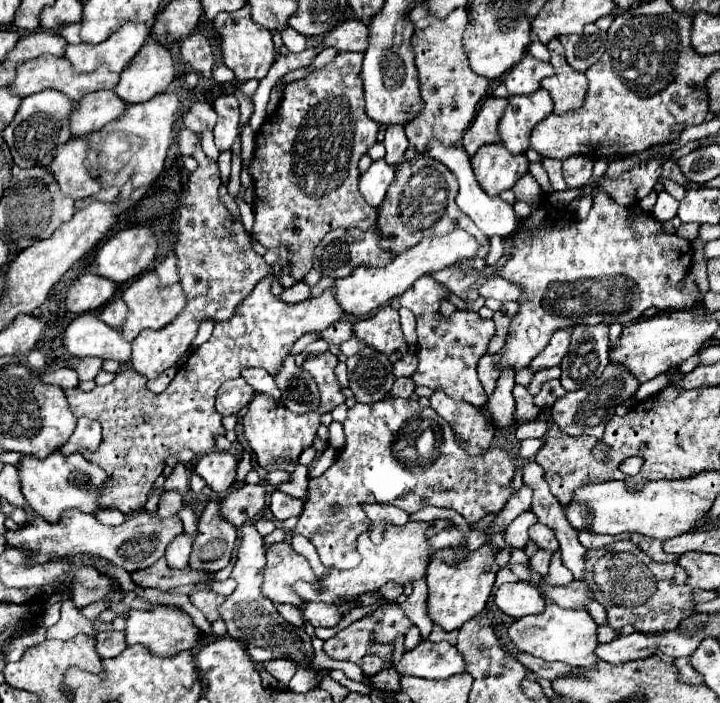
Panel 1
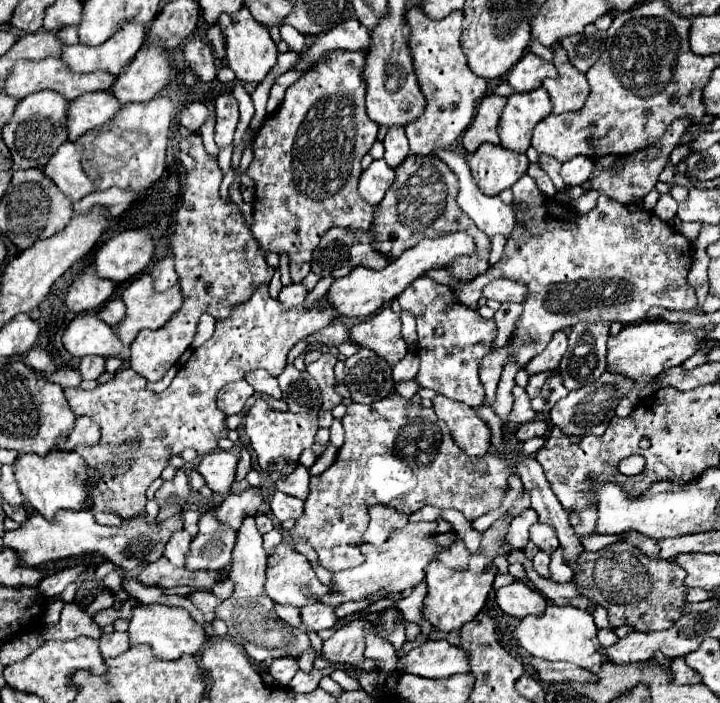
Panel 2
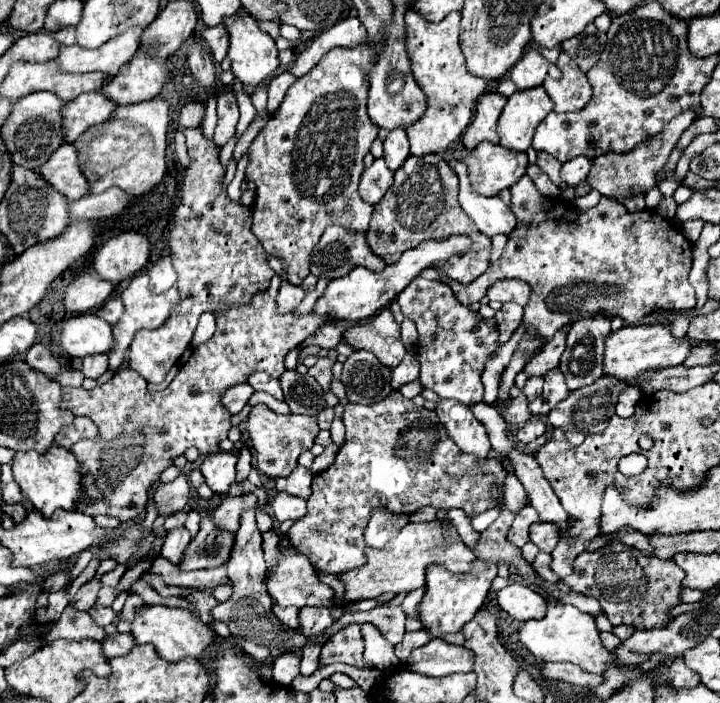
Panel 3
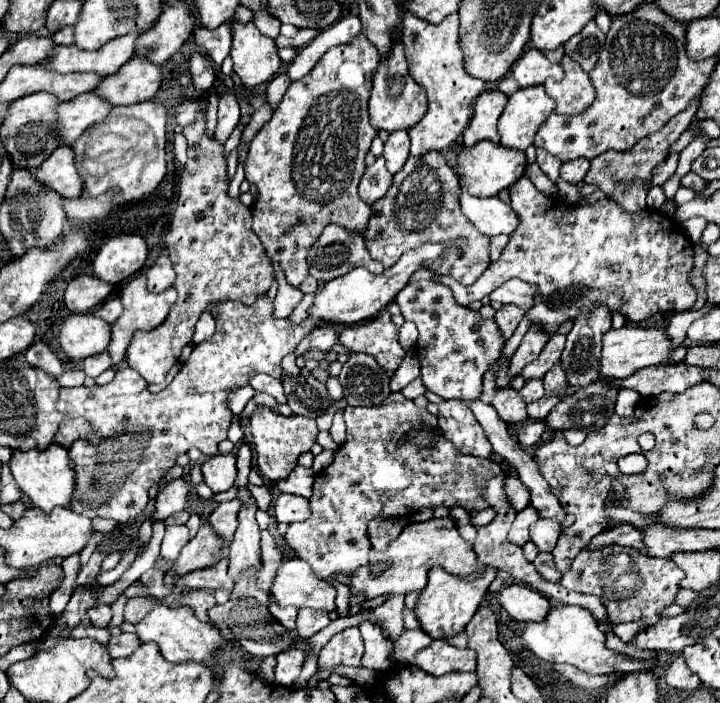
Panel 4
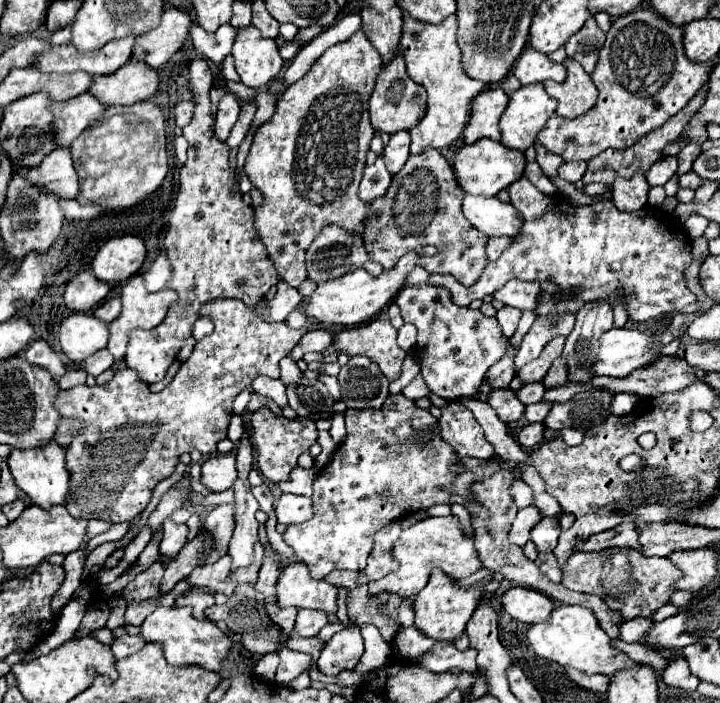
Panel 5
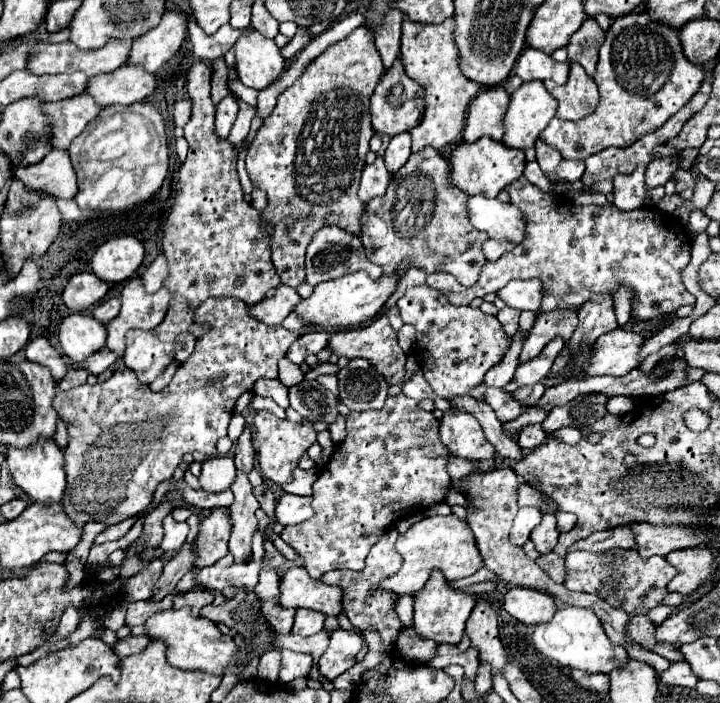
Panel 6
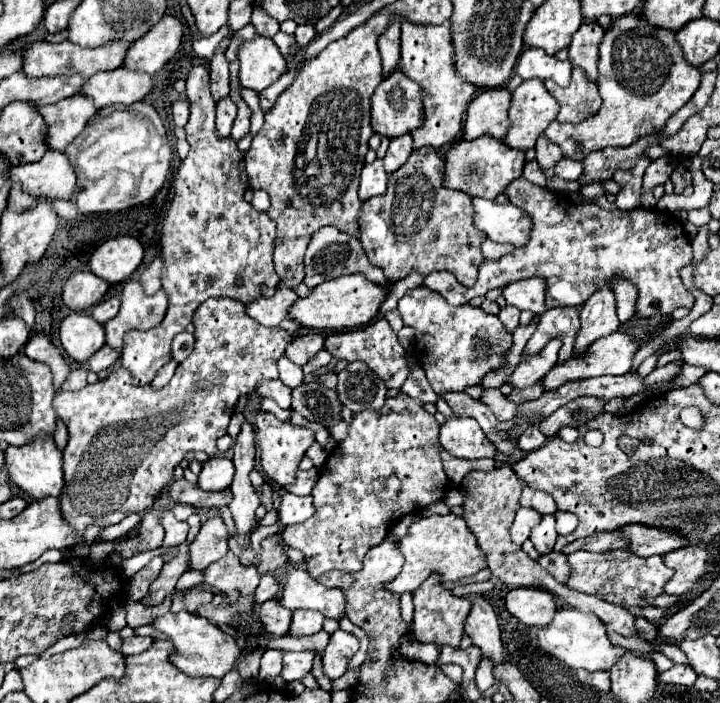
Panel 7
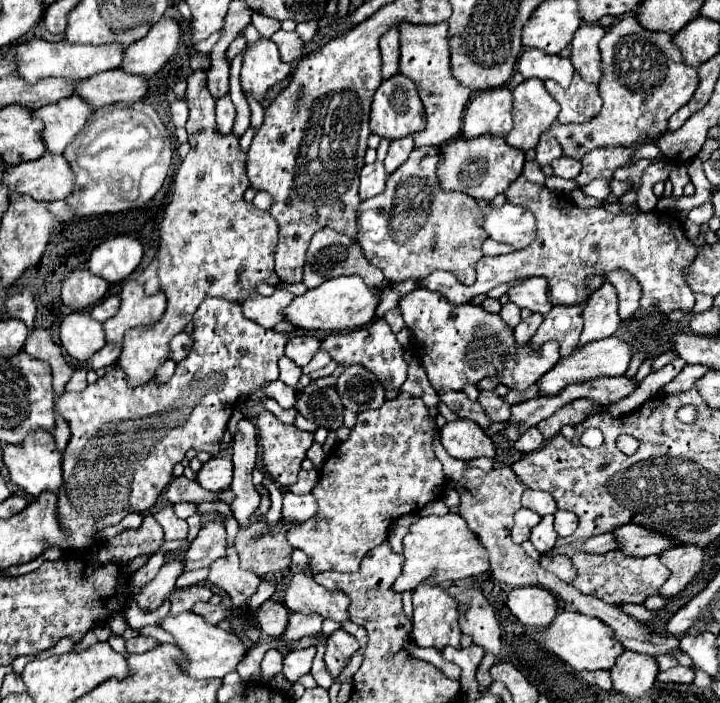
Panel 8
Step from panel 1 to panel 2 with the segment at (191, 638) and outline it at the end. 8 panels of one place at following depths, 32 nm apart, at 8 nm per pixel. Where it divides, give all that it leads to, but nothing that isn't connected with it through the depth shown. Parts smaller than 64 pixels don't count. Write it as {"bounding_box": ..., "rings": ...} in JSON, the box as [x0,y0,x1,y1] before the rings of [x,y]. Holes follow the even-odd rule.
{"bounding_box":[128,604,208,660],"rings":[[[160,604],[134,608],[128,634],[130,634],[132,644],[148,644],[152,646],[152,652],[164,660],[176,660],[184,654],[196,656],[202,652],[204,644],[208,642],[206,628],[194,622],[194,618],[184,608],[172,608],[172,606],[160,606]]]}

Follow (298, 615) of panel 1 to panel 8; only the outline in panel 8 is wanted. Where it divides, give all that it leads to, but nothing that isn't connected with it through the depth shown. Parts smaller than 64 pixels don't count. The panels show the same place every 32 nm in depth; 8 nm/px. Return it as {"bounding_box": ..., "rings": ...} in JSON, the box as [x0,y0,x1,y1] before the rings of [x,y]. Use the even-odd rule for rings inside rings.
{"bounding_box":[258,600,288,638],"rings":[[[266,600],[258,610],[258,622],[266,636],[278,638],[284,632],[284,626],[288,622],[288,608],[284,608],[278,602]]]}

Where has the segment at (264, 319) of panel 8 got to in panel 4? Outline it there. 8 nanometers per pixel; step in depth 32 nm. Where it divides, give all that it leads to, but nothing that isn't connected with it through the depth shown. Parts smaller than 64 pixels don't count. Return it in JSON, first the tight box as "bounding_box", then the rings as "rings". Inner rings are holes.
{"bounding_box":[272,262,302,318],"rings":[[[272,262],[272,267],[274,268],[275,277],[278,282],[278,294],[274,298],[274,316],[276,318],[286,318],[296,308],[296,304],[302,300],[302,292],[298,288],[290,286],[284,280],[283,270],[280,264]]]}

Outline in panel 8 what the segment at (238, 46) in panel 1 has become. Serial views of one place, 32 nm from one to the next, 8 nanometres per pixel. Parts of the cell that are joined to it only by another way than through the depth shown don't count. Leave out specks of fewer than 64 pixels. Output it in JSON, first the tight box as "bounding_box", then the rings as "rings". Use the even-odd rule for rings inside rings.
{"bounding_box":[240,40,292,102],"rings":[[[260,40],[256,44],[250,44],[246,50],[240,82],[244,94],[256,98],[258,102],[264,102],[268,90],[290,74],[292,68],[280,60],[276,44],[270,40]]]}

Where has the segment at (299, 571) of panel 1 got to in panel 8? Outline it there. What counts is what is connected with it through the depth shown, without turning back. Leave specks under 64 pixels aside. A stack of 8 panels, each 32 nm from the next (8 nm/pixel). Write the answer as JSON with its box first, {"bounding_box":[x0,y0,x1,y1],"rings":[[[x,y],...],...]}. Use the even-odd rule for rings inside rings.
{"bounding_box":[284,574,350,624],"rings":[[[296,574],[290,580],[284,604],[292,612],[300,612],[306,616],[320,614],[324,620],[334,620],[338,624],[350,620],[350,598],[342,592],[328,592],[324,586],[316,584],[314,578],[308,574]]]}

